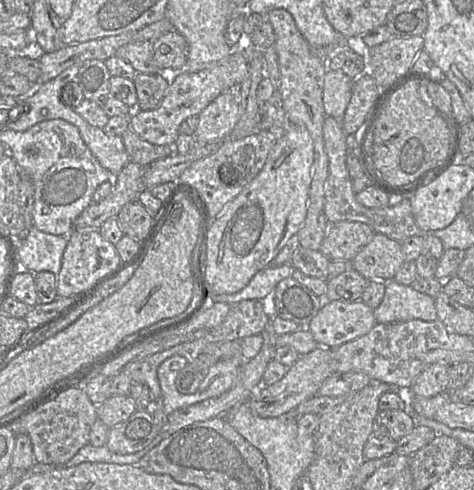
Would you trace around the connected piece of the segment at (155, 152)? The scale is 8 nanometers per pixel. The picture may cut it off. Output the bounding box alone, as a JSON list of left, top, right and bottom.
[121,127,174,167]

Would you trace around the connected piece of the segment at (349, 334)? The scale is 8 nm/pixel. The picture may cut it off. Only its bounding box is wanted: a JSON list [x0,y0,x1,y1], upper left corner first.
[307,300,377,348]

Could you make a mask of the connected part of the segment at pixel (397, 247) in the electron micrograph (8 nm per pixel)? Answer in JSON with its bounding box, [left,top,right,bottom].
[351,233,405,282]

